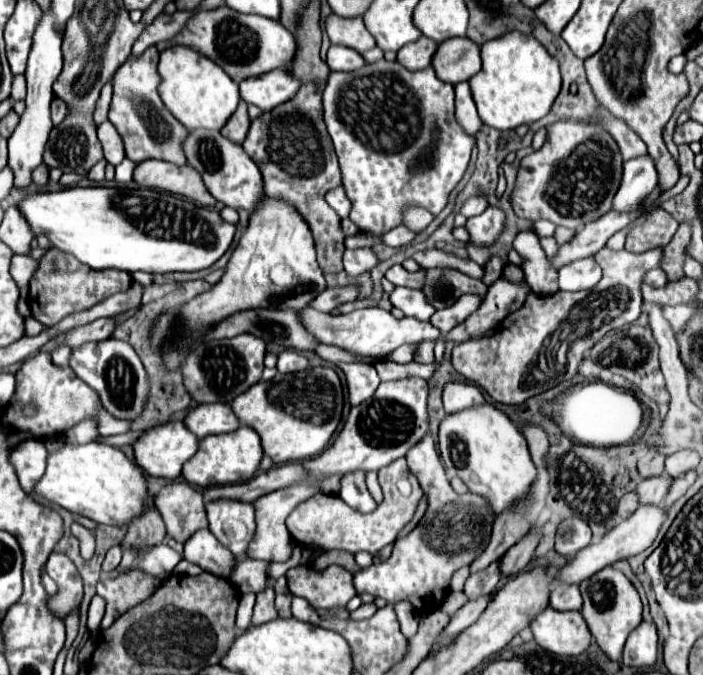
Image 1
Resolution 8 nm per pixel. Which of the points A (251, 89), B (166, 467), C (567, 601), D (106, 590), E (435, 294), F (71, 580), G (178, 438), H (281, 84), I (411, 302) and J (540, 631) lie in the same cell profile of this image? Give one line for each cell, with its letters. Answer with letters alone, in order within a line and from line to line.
A H
B G
C
D
E
F
I
J

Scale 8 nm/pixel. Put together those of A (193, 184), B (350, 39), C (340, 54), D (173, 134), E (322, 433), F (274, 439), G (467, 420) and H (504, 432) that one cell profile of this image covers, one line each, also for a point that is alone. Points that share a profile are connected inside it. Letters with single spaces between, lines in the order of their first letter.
A
B
C
D
E F
G H

